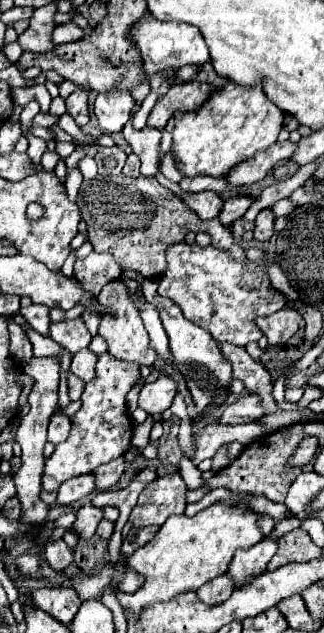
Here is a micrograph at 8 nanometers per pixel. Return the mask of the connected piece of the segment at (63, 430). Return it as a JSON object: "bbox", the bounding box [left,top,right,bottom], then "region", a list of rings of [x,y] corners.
{"bbox":[49,413,71,445],"region":[[[55,413],[53,417],[51,417],[51,423],[49,423],[49,441],[53,443],[53,445],[57,445],[57,443],[61,443],[61,441],[65,441],[67,437],[69,437],[69,431],[71,431],[71,421],[69,421],[69,417],[65,415],[65,413]]]}

